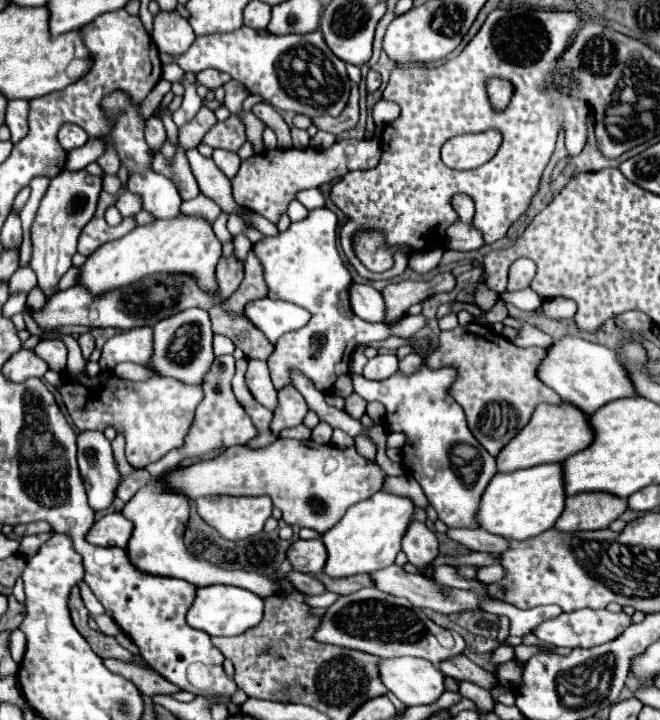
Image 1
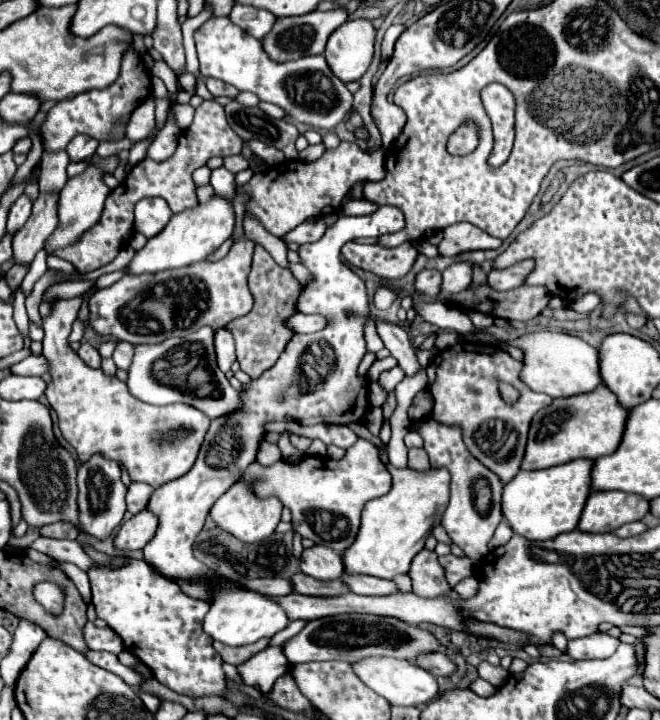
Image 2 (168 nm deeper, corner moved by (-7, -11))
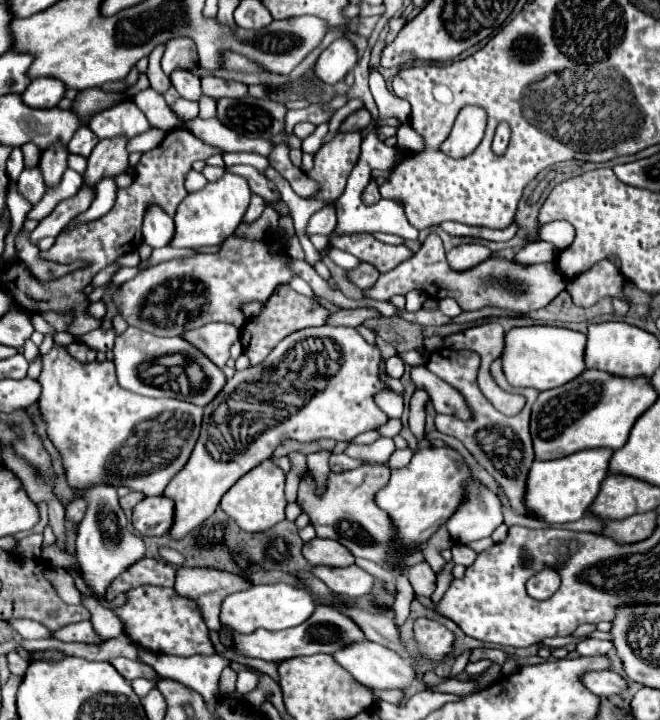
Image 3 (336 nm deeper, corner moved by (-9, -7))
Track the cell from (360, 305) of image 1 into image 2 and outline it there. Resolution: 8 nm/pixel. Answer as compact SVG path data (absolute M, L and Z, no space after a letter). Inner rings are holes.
M376 322L378 336L382 338L384 346L390 350L390 354L398 360L398 366L404 370L406 376L418 374L422 366L416 360L414 348L410 344L410 336L396 324L386 324L386 322Z

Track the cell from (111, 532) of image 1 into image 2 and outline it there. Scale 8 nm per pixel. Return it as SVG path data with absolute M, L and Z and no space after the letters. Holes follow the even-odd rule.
M144 508L142 512L134 514L128 522L122 524L118 536L114 538L114 544L122 550L142 550L158 528L158 516Z

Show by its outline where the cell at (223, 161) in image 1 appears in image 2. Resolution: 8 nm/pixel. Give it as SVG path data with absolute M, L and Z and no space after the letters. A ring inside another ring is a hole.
M224 166L212 170L212 174L210 174L210 186L214 188L216 194L220 194L220 196L224 196L228 200L232 200L234 194L236 194L234 192L234 174L228 172Z

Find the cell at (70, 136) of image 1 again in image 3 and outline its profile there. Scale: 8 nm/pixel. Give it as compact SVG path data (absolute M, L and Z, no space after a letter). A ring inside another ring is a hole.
M84 126L84 128L78 128L78 130L76 130L74 138L72 138L70 144L68 144L68 152L88 156L88 154L94 150L96 144L98 144L98 136L96 136L88 126Z

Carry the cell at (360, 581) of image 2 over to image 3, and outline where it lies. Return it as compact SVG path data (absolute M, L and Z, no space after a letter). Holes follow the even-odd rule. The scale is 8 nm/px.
M352 564L348 568L330 568L330 566L322 568L322 566L318 566L318 568L310 568L310 572L314 576L318 576L332 592L348 594L350 598L368 594L376 584L376 578L356 564Z

